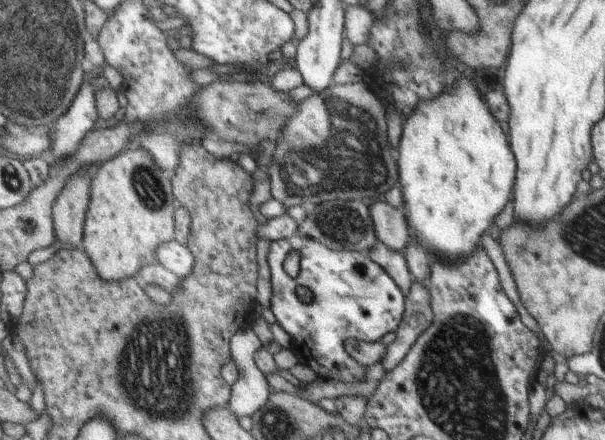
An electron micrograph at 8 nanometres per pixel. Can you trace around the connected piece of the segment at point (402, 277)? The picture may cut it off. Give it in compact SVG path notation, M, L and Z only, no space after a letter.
M377 241L366 254L375 264L378 264L384 269L398 285L404 296L407 296L410 284L413 281L409 269L406 265L406 260L402 253L392 251L387 248L382 242Z

